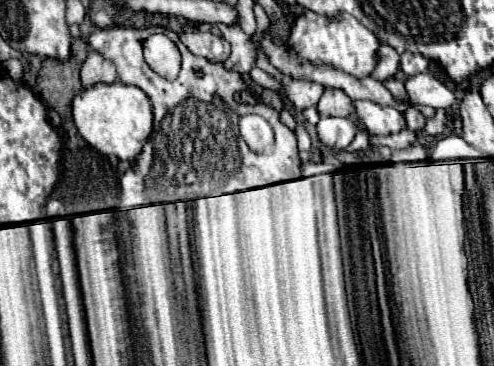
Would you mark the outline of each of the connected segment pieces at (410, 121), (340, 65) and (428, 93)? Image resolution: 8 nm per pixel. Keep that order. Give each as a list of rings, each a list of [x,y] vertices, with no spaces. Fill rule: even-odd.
[[[408,108],[404,112],[404,116],[406,116],[406,124],[408,124],[410,130],[422,130],[426,126],[426,116],[420,110],[410,110]]]
[[[304,12],[302,16],[296,18],[292,30],[290,30],[290,42],[294,50],[298,50],[298,56],[314,62],[314,64],[332,64],[334,68],[356,76],[364,78],[370,76],[372,70],[378,64],[378,48],[380,40],[356,18],[350,14],[342,12],[334,18],[326,18],[316,12]]]
[[[432,72],[416,74],[406,80],[406,90],[414,104],[424,104],[432,108],[448,108],[456,102],[454,92],[442,84]]]

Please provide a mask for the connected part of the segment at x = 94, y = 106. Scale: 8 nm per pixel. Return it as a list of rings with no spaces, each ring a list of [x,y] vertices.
[[[120,80],[112,84],[94,84],[76,94],[72,100],[72,114],[80,136],[92,148],[102,154],[116,154],[120,160],[134,160],[140,154],[154,120],[150,98],[138,86],[128,86]]]

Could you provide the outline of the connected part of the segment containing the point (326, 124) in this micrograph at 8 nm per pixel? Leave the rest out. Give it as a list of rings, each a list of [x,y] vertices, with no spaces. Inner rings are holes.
[[[322,116],[318,122],[318,136],[328,148],[342,150],[354,140],[356,124],[350,118]]]

